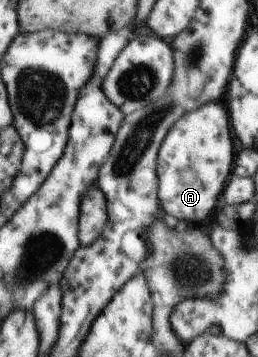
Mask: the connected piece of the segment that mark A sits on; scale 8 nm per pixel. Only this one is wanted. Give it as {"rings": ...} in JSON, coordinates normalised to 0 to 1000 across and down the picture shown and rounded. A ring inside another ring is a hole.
{"rings":[[[795,291],[698,328],[612,423],[605,482],[624,591],[740,625],[795,619],[876,529],[922,417],[872,294]]]}

